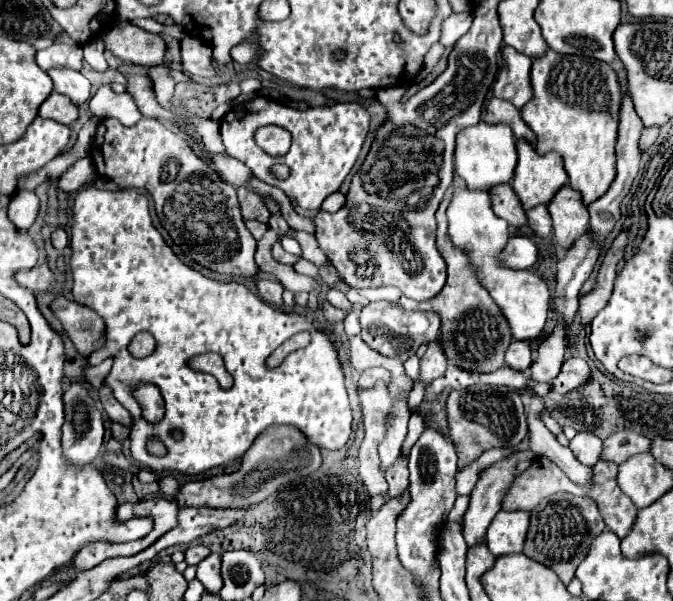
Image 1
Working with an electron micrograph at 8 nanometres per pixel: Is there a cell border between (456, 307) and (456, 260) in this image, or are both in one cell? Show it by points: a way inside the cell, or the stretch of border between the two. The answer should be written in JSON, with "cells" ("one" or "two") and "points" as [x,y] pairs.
{"cells":"one","points":[[461,284]]}

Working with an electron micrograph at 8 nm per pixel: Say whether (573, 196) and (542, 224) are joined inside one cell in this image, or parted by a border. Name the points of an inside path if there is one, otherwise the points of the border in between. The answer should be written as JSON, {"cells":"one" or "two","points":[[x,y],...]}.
{"cells":"two","points":[[547,204],[548,211],[550,212],[550,217],[553,221],[552,239]]}

